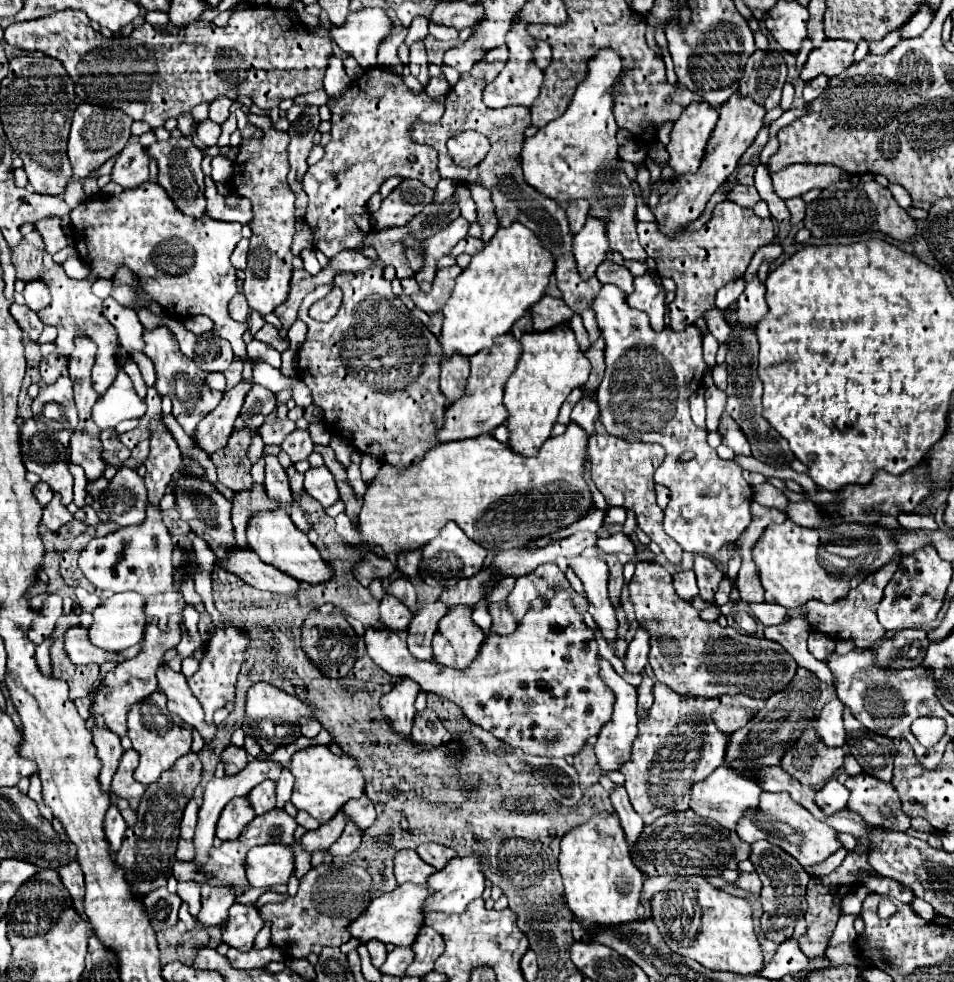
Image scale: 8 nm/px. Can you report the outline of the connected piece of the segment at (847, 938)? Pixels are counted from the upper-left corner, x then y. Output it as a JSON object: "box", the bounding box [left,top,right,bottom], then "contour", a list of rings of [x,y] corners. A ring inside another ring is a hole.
{"box":[831,914,857,946],"contour":[[[843,914],[837,922],[837,928],[833,932],[833,938],[831,938],[831,946],[841,944],[841,942],[853,943],[853,940],[857,938],[857,932],[853,928],[853,922],[855,922],[857,914]]]}

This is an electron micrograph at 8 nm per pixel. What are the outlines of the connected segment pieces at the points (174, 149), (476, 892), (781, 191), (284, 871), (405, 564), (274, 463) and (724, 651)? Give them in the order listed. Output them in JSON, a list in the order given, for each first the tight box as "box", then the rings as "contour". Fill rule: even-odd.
[{"box":[151,136,205,218],"contour":[[[181,136],[179,140],[169,138],[167,142],[155,142],[151,146],[151,156],[159,162],[159,176],[157,182],[165,188],[165,192],[171,196],[175,202],[177,210],[181,210],[185,216],[191,218],[201,218],[205,214],[205,184],[203,184],[203,170],[201,170],[201,160],[203,160],[203,150],[189,142],[189,138]]]},{"box":[425,852,485,914],"contour":[[[471,852],[469,856],[453,858],[443,870],[435,872],[427,884],[437,888],[437,892],[425,902],[425,914],[431,910],[459,914],[469,902],[481,898],[485,890],[481,858],[481,854]]]},{"box":[771,164,853,200],"contour":[[[793,164],[779,172],[771,172],[773,190],[781,200],[803,196],[807,190],[813,188],[825,188],[839,178],[851,180],[853,176],[847,176],[843,170],[837,170],[837,166],[809,166],[809,164]]]},{"box":[247,844,295,888],"contour":[[[285,844],[255,846],[247,854],[247,880],[249,886],[269,888],[275,884],[287,884],[295,870],[293,850]]]},{"box":[397,550,421,578],"contour":[[[415,550],[413,554],[401,554],[397,558],[397,568],[409,578],[417,576],[419,574],[419,556],[421,556],[421,550]]]},{"box":[265,454,291,506],"contour":[[[265,454],[265,488],[267,494],[277,500],[281,506],[289,506],[291,500],[291,488],[289,488],[289,478],[285,468],[279,464],[277,456]]]},{"box":[629,562,797,698],"contour":[[[637,562],[629,594],[635,604],[637,620],[649,626],[649,664],[655,678],[677,694],[703,698],[745,694],[751,698],[769,698],[793,680],[797,664],[777,642],[757,636],[713,640],[711,622],[705,622],[695,608],[677,596],[671,574],[663,566],[655,562]]]}]

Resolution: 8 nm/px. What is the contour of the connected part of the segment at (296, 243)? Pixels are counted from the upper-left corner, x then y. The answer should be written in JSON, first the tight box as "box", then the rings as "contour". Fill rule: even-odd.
{"box":[293,222,313,254],"contour":[[[297,222],[297,232],[295,232],[295,238],[293,238],[293,254],[299,254],[301,250],[313,246],[313,232],[309,230],[309,226],[305,226],[305,222]]]}

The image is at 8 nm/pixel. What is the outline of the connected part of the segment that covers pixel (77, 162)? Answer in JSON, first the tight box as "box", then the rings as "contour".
{"box":[69,104,133,178],"contour":[[[79,104],[73,116],[73,126],[69,134],[69,160],[73,166],[73,178],[85,178],[91,170],[97,170],[109,158],[117,156],[131,138],[133,120],[117,108],[103,108],[93,104]]]}

